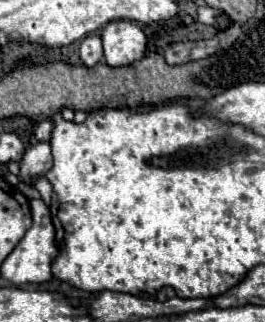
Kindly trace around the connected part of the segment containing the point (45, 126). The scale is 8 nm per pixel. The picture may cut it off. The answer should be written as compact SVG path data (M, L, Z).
M45 119L45 121L41 121L41 123L37 125L35 137L37 137L39 141L49 141L49 139L51 139L51 131L53 131L53 121L51 121L51 119Z

